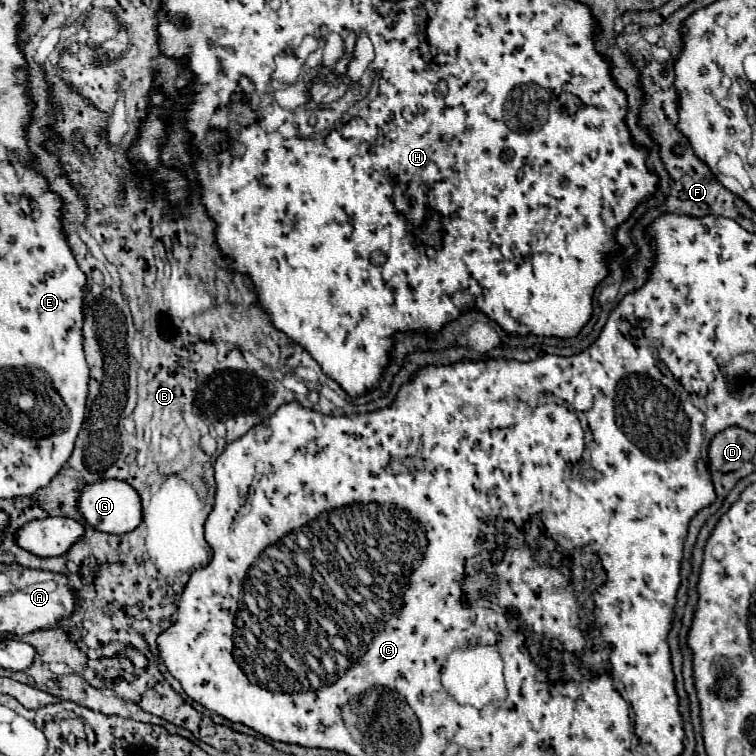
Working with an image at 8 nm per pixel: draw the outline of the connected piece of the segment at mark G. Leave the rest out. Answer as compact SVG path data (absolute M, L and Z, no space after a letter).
M102 479L96 483L86 483L76 499L76 507L88 525L104 533L122 535L134 531L142 521L142 507L140 507L138 493L128 483L118 479Z

